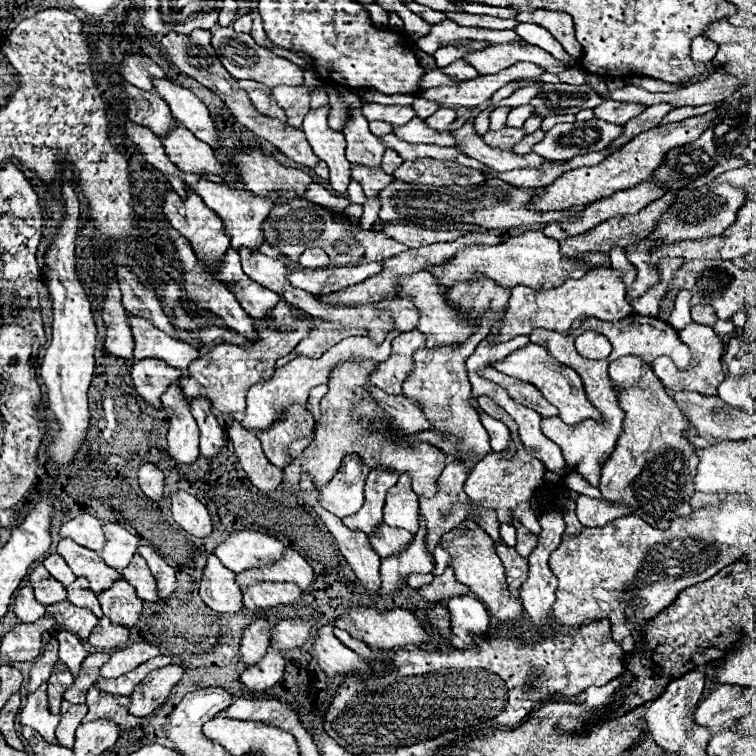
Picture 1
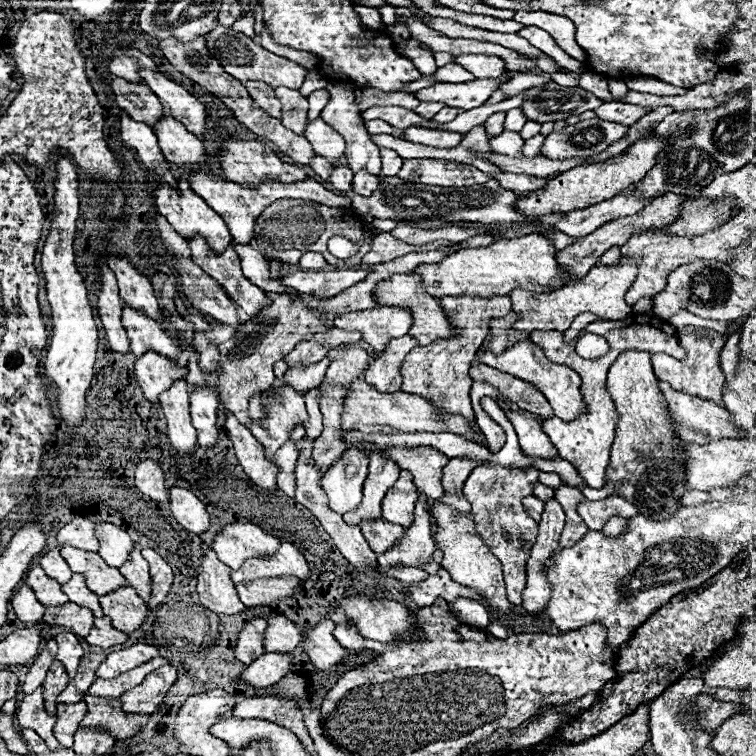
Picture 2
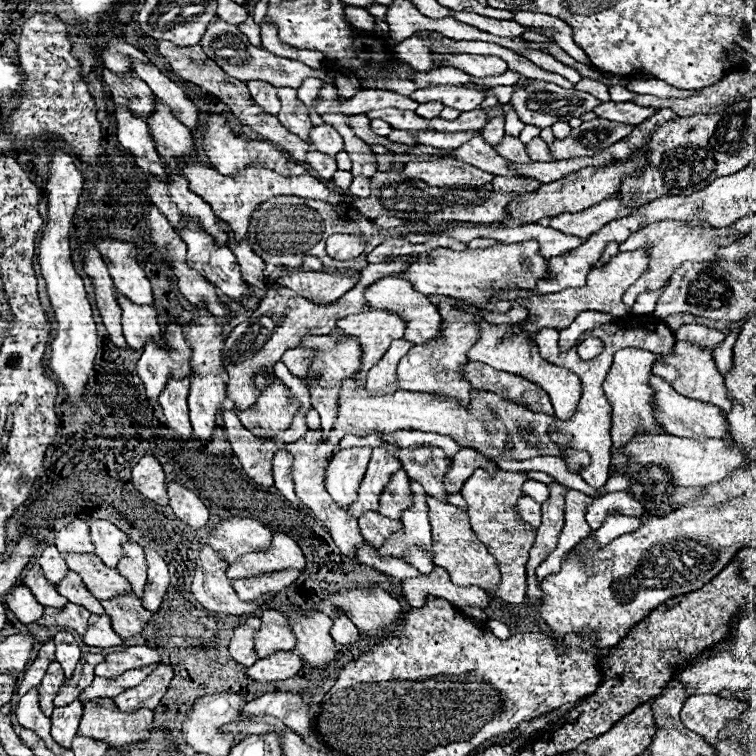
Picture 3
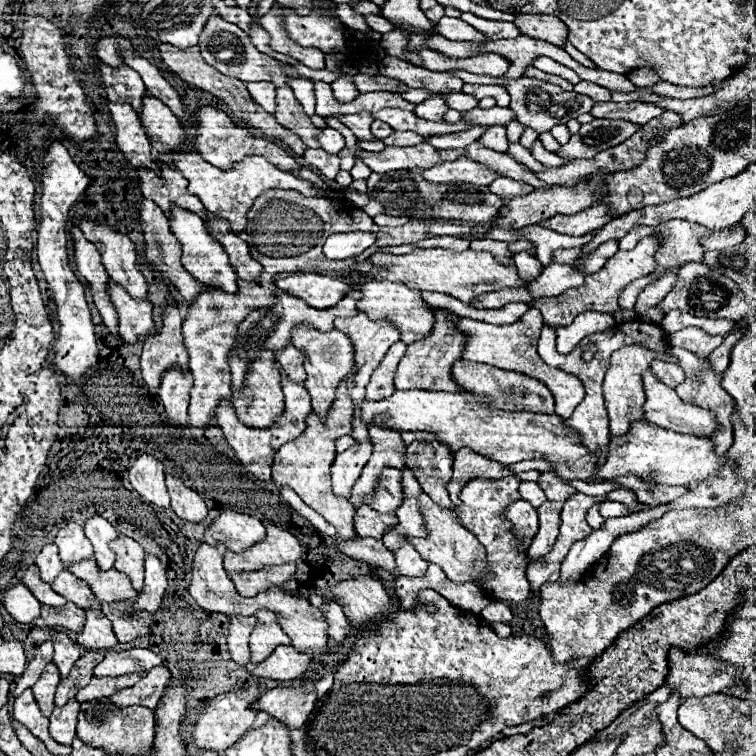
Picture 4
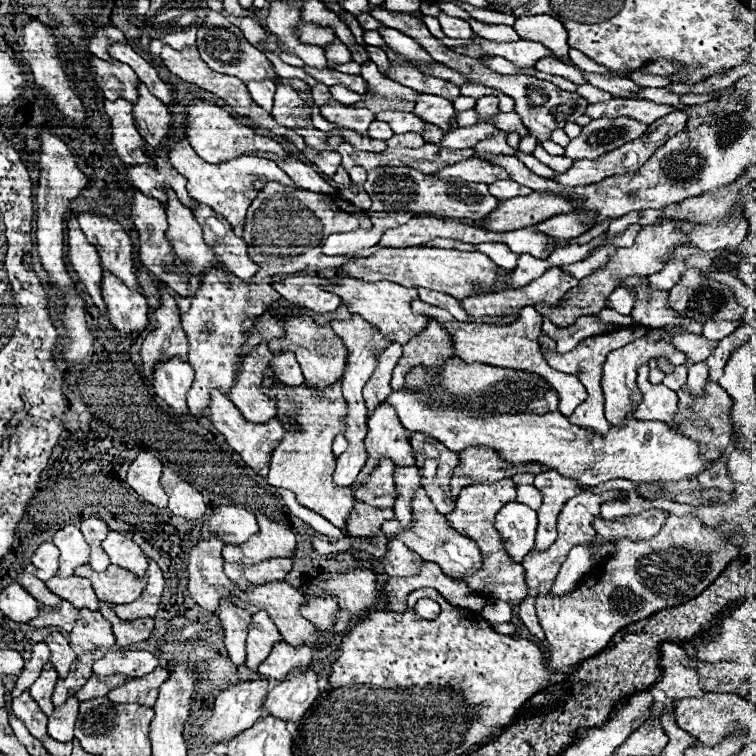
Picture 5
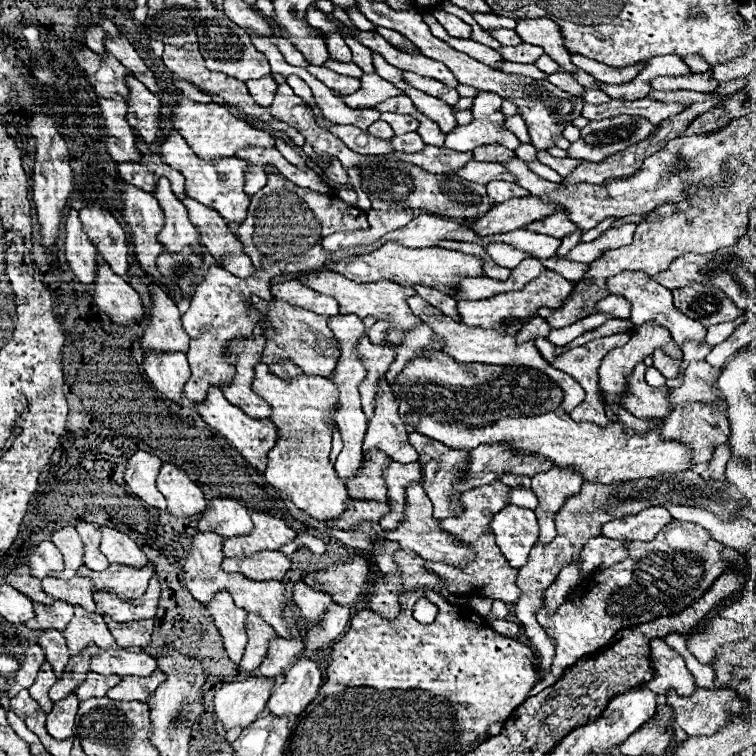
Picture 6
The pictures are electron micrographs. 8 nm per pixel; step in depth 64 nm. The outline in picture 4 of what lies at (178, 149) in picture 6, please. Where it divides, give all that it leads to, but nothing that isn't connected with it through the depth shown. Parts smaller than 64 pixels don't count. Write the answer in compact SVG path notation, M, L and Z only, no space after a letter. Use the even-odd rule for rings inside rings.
M182 150L182 152L176 152L172 156L176 168L182 172L182 176L190 182L190 188L188 192L198 196L202 200L202 204L206 206L208 212L220 216L220 218L226 218L232 226L232 232L240 234L244 232L246 228L246 214L248 214L248 208L254 204L254 200L258 196L262 196L264 192L268 190L296 190L304 196L318 196L318 198L342 198L342 192L334 192L334 190L322 190L322 188L316 188L314 184L310 184L308 180L302 180L302 178L296 178L294 174L290 172L282 172L278 168L274 168L272 164L268 164L268 160L264 160L262 156L254 156L254 158L246 158L242 162L238 162L232 170L220 170L208 162L204 162L200 158L200 154L196 152L188 152L188 150Z

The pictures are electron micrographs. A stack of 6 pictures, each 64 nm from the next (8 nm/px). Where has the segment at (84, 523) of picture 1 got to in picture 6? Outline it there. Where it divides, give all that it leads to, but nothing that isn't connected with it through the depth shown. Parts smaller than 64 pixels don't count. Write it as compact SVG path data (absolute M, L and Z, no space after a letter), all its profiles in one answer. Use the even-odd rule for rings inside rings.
M66 526L58 532L54 532L52 542L56 544L56 548L60 550L60 554L64 558L64 570L54 572L54 576L62 578L62 580L68 580L76 574L76 570L84 562L84 544L82 544L76 528L72 528L72 526Z

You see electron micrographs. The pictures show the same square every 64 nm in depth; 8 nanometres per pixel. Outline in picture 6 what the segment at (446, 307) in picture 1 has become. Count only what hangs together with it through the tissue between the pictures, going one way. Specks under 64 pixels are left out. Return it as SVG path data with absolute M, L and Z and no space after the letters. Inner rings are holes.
M316 270L316 272L310 272L310 274L302 274L298 280L302 280L308 288L312 288L316 292L334 296L338 300L338 304L340 304L342 314L356 314L360 318L372 316L376 320L388 320L390 330L388 330L386 342L390 342L390 344L398 344L400 340L404 340L402 338L404 332L408 332L410 328L414 328L418 324L422 324L422 320L418 316L414 316L412 310L406 304L406 298L416 294L414 288L406 288L406 286L400 286L396 282L390 282L390 280L378 280L378 282L360 284L360 282L348 280L342 274L336 274L336 272L330 272L330 270Z

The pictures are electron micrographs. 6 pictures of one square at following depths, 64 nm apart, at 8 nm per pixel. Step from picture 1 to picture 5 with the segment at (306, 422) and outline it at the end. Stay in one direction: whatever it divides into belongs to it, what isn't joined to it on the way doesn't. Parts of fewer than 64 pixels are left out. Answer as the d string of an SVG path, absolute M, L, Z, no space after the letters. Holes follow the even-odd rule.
M268 344L256 346L244 358L238 382L228 394L236 408L240 408L240 414L254 424L264 424L276 416L276 400L262 392L262 380L266 376L264 372L270 370L270 360Z

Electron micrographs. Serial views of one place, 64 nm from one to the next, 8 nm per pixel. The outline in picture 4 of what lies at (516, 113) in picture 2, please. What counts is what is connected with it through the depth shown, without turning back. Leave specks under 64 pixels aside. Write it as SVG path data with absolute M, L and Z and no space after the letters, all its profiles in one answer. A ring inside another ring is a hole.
M512 120L506 124L506 132L508 132L508 140L510 142L518 142L522 132L524 132L524 124L520 124L518 120Z

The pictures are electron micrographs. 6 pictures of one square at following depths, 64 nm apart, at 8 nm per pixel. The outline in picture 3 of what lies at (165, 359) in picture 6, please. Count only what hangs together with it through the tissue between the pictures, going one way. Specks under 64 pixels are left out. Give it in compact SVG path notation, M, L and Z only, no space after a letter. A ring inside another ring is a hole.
M168 380L168 386L160 394L160 406L168 418L168 428L174 432L176 440L188 442L192 438L192 426L188 418L188 388L190 380Z

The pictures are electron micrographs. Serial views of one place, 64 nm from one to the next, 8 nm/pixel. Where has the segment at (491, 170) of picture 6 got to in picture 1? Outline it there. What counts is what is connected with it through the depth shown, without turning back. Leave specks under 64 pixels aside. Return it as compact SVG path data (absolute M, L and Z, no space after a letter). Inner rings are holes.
M432 158L404 162L400 168L394 170L394 178L408 184L424 186L472 186L486 180L480 170Z

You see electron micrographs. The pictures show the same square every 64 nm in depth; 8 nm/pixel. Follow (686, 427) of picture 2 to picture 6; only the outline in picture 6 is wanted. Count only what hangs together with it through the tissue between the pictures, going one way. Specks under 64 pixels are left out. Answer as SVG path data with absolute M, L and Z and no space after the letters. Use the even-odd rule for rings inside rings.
M642 362L636 364L636 368L628 380L630 394L628 394L628 398L622 400L624 402L622 406L640 418L648 418L648 420L666 418L672 412L668 390L648 386L644 380L644 372L646 372L646 366Z

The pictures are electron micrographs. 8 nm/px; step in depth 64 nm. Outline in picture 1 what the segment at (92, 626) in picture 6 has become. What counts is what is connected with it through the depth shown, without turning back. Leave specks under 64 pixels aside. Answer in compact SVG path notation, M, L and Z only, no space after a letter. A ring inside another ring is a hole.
M106 616L98 622L98 626L92 630L88 642L92 646L98 648L114 648L114 646L122 646L126 640L130 638L130 628L128 626L120 626L120 624L112 624Z

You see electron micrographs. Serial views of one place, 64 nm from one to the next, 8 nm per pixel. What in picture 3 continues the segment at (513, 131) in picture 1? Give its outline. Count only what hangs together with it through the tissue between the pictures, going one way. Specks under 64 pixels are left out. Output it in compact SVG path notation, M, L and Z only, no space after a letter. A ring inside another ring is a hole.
M504 136L504 140L500 144L496 144L496 152L500 152L500 156L504 156L506 160L512 162L530 162L524 144L516 138L516 136Z

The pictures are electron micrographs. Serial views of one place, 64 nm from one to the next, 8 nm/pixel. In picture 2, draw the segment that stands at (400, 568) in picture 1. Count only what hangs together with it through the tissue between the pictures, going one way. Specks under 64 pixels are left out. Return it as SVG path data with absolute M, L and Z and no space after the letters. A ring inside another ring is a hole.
M420 496L416 502L416 510L414 510L414 524L406 530L404 540L400 540L386 554L378 556L378 564L382 568L382 574L386 574L386 570L396 568L396 566L422 568L424 564L430 564L434 550L436 550L436 544L430 536L426 496Z

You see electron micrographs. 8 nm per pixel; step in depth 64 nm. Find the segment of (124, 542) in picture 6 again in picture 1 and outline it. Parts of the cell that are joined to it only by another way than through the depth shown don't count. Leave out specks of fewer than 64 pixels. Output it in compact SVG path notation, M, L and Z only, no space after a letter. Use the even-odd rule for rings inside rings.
M138 554L130 562L130 566L126 566L124 570L120 570L120 574L128 580L128 584L132 584L136 588L136 592L138 592L138 596L142 600L148 600L148 602L160 600L158 588L156 588L156 580L154 580L154 576L148 570L146 560L140 558Z

